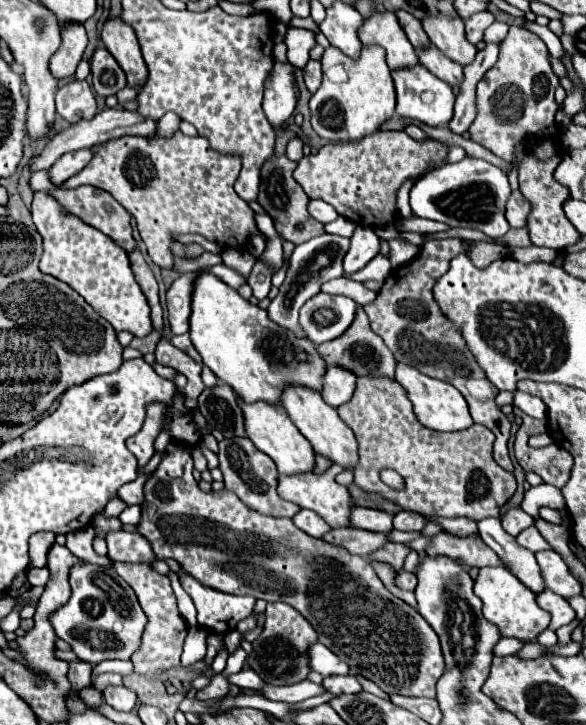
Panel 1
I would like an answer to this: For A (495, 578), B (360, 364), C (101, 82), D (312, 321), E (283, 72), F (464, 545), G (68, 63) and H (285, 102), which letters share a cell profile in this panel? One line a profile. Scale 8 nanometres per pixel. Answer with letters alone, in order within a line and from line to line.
A
B
C
D
E H
F
G

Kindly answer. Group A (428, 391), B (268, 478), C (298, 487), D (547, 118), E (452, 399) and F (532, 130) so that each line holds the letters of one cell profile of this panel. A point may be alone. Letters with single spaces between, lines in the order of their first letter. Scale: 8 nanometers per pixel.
A E
B
C
D F

